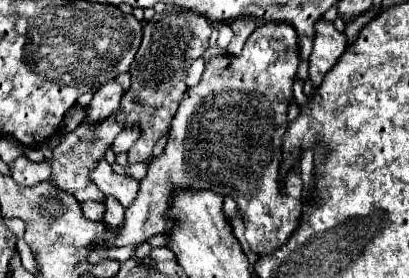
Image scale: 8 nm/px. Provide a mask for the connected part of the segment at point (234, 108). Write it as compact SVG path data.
M264 24L264 26L258 26L250 38L246 40L244 44L244 50L240 56L232 56L232 54L226 54L226 56L216 56L212 58L208 64L206 64L206 70L202 74L202 80L194 86L194 88L188 88L182 102L180 102L180 108L172 120L172 128L170 128L170 136L168 136L168 144L166 144L166 150L160 158L156 158L150 166L150 172L144 180L140 180L140 190L138 190L138 196L136 200L126 208L126 214L124 214L124 224L120 226L120 230L116 230L116 238L114 240L100 240L96 238L96 244L102 244L102 246L130 246L130 244L142 244L146 242L150 236L154 234L164 234L168 232L168 226L172 226L172 222L168 222L164 218L164 212L168 210L168 202L172 200L172 194L174 190L178 188L208 188L208 190L216 190L218 194L222 196L232 196L244 216L244 224L246 224L246 238L248 238L248 244L250 248L256 252L256 254L270 254L274 252L276 248L280 248L286 240L288 240L288 234L292 234L292 230L298 226L298 218L300 218L300 208L302 208L302 178L300 178L300 170L292 170L288 176L286 176L286 194L280 194L280 160L282 160L282 136L286 132L286 126L288 126L288 120L286 120L286 112L288 112L288 104L292 100L292 82L294 82L294 76L296 76L296 70L298 70L298 36L296 36L296 30L288 24Z

